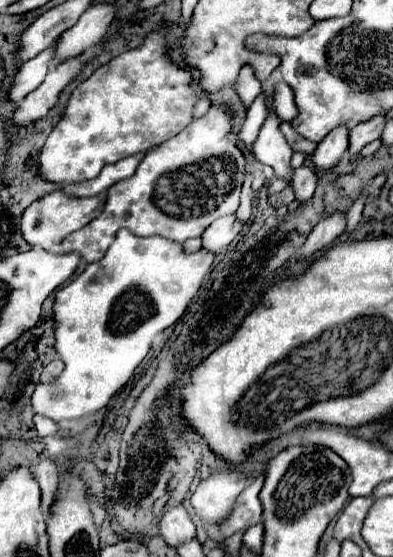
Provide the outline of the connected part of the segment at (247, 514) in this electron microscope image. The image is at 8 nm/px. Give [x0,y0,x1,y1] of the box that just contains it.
[221,477,263,537]

